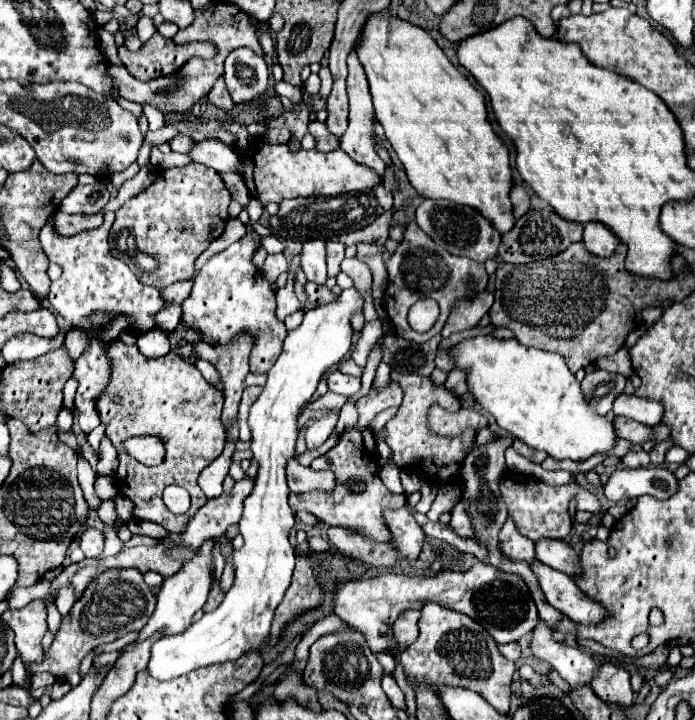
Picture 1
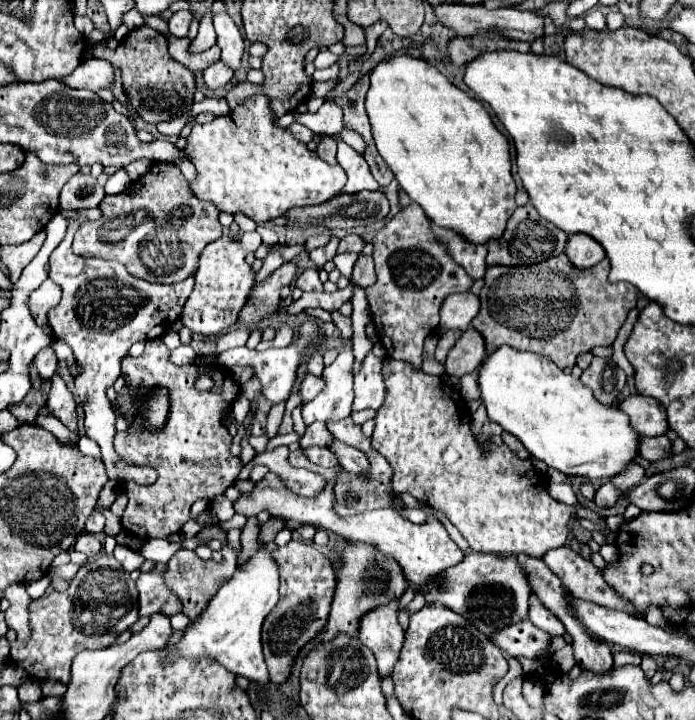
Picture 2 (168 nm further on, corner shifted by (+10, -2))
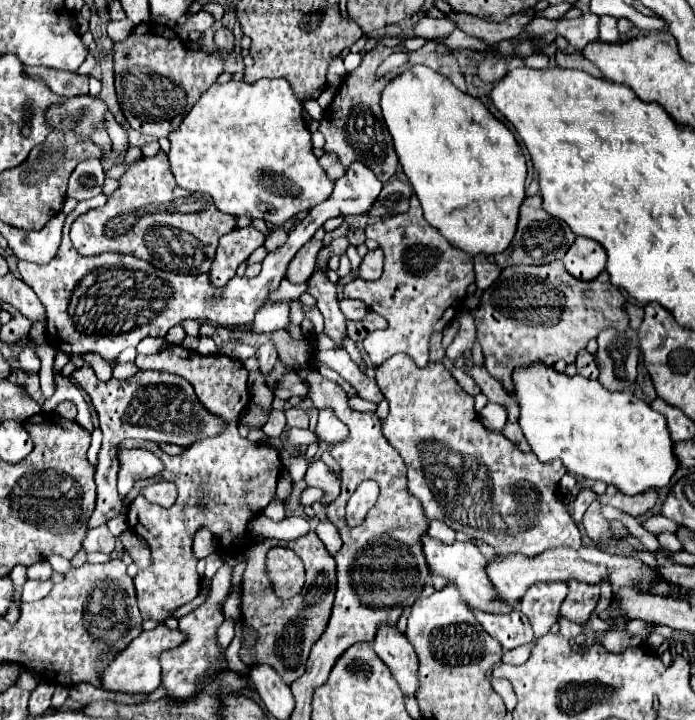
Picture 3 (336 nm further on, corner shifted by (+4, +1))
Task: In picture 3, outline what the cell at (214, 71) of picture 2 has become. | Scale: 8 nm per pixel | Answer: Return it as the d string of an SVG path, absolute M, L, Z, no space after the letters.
M220 28L220 30L216 32L214 42L216 42L216 48L218 48L220 52L224 52L224 54L232 54L232 52L234 52L234 34L232 34L232 30Z

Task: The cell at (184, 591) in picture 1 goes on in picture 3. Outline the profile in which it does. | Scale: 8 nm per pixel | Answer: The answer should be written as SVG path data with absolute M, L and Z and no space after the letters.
M160 624L158 628L150 632L142 632L138 638L134 638L122 652L116 654L114 660L106 664L106 668L100 672L100 684L108 692L124 692L124 694L148 694L160 686L160 652L164 648L174 648L180 644L184 636L180 636L178 630L170 630L166 624Z

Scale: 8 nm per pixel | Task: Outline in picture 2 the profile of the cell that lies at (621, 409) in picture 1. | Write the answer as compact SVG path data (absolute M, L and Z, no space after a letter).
M630 395L624 403L620 403L620 409L630 417L630 425L644 437L664 435L668 431L666 409L652 397Z

